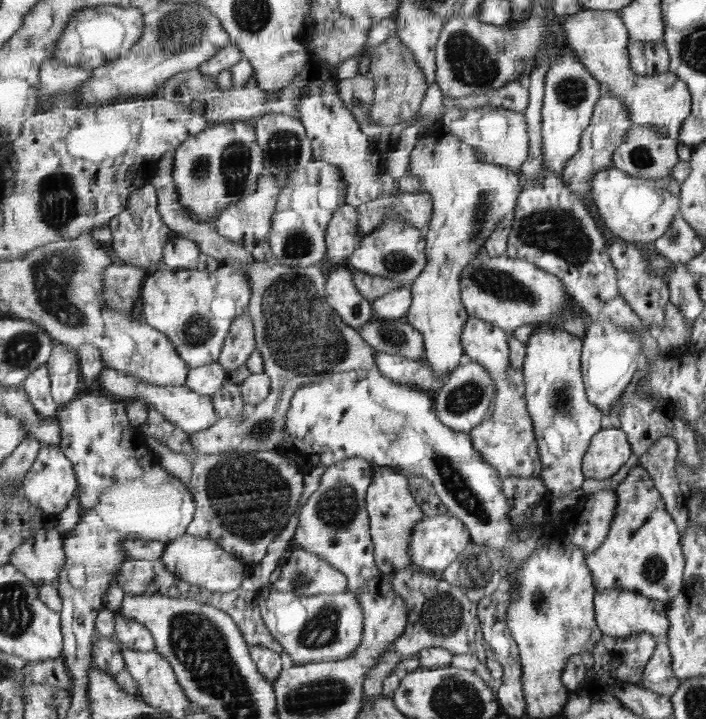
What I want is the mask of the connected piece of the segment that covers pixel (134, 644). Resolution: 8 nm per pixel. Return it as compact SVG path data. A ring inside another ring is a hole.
M115 614L114 617L114 638L121 646L129 646L132 650L141 650L142 652L155 651L158 648L154 635L143 623L119 616L119 614Z

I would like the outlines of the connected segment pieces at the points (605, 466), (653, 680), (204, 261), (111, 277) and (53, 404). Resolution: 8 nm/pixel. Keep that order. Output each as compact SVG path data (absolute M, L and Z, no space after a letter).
M609 423L595 434L582 464L586 478L607 480L627 464L634 453L627 435Z
M661 639L653 659L643 672L643 688L672 699L682 684L674 672L674 658L667 639Z
M176 231L170 232L163 261L169 268L215 271L221 264L217 259L205 254L197 242L182 237Z
M115 264L105 270L104 296L114 310L131 312L133 306L142 300L142 290L149 275L141 267Z
M43 365L31 373L27 380L21 384L21 389L29 393L29 400L35 410L43 417L57 416L58 402L51 393L51 375L48 365Z

